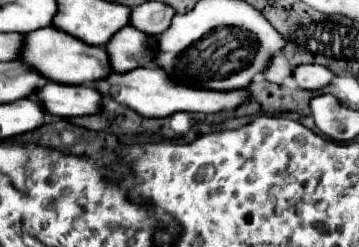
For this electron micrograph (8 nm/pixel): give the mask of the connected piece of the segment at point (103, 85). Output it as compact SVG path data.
M137 68L127 74L111 74L109 78L95 82L95 88L105 94L113 96L113 100L131 106L135 112L147 118L165 118L175 112L201 112L201 114L217 114L217 112L231 112L239 106L247 104L253 96L247 88L243 90L193 90L191 86L179 86L179 82L171 82L163 70L155 68Z

